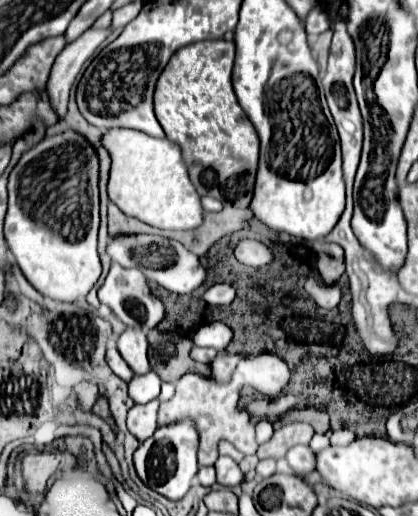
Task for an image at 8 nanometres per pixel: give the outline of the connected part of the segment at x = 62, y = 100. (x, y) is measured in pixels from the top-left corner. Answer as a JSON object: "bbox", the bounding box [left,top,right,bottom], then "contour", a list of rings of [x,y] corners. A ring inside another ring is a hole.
{"bbox":[45,28,111,120],"contour":[[[89,28],[75,42],[67,44],[63,48],[63,52],[57,56],[57,60],[49,72],[49,80],[47,80],[45,88],[49,92],[49,102],[53,104],[59,120],[63,120],[63,116],[67,112],[69,90],[79,74],[79,68],[83,66],[83,62],[87,58],[91,58],[95,48],[109,36],[109,32],[111,32],[109,28],[105,28],[105,30]]]}

